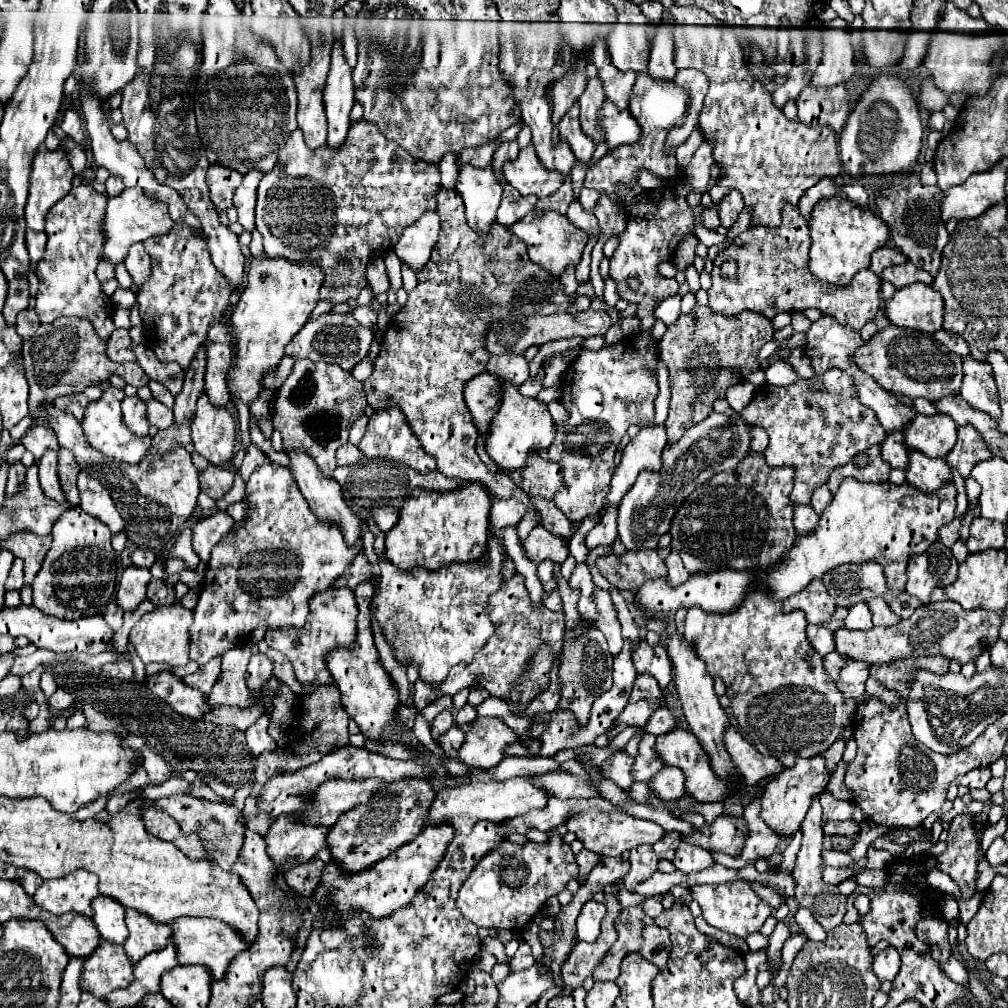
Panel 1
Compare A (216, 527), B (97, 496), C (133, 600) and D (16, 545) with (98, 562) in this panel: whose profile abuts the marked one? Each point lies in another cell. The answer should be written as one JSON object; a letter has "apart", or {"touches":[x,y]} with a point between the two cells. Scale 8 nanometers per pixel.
{"A":"apart","B":{"touches":[98,519]},"C":{"touches":[115,588]},"D":{"touches":[43,560]}}

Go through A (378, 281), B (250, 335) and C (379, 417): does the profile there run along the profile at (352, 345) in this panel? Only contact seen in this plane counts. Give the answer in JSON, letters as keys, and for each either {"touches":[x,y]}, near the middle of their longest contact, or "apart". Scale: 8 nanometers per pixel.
{"A":"apart","B":{"touches":[295,336]},"C":"apart"}

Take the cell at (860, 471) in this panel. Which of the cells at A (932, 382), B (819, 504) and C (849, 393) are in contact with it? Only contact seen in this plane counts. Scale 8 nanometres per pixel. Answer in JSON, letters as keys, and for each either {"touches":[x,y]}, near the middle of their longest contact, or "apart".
{"A":"apart","B":{"touches":[829,489]},"C":{"touches":[850,460]}}

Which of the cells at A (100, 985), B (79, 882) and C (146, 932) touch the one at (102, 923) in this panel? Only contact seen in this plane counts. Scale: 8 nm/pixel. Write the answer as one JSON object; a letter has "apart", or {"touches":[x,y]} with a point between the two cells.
{"A":{"touches":[112,943]},"B":{"touches":[92,906]},"C":{"touches":[126,926]}}

